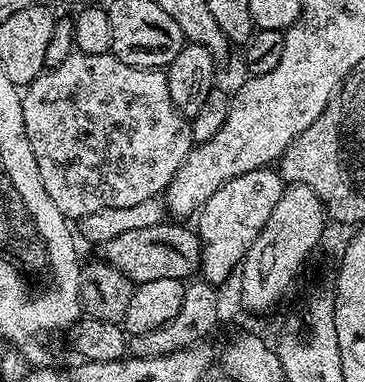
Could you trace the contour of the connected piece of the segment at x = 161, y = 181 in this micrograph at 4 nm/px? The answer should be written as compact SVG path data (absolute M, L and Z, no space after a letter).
M110 51L98 55L72 52L66 63L35 77L23 90L20 102L26 139L30 139L34 159L38 159L42 187L54 199L54 207L69 219L110 207L134 207L142 199L160 197L194 148L189 118L170 99L167 72L130 67Z

